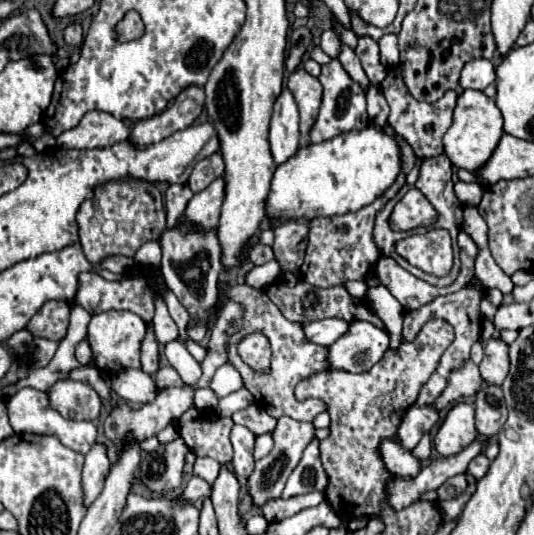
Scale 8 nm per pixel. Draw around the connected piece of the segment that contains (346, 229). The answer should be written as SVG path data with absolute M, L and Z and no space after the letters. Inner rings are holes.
M385 124L381 128L385 134L393 136L397 140L399 152L401 152L401 172L397 176L397 180L381 194L375 198L375 202L363 206L357 212L349 212L343 216L331 216L327 220L311 220L309 222L309 238L307 238L307 254L305 254L305 262L299 270L301 280L319 286L319 288L331 288L331 286L343 286L349 280L363 280L365 276L369 276L379 258L381 258L381 250L377 248L375 240L373 240L373 226L375 226L375 216L377 210L383 208L383 204L395 196L395 192L405 184L405 176L411 172L417 156L411 150L411 146L407 144L407 140L403 140L389 124Z

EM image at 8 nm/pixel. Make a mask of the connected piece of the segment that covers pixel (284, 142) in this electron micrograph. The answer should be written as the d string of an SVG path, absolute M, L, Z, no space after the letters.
M283 88L273 104L269 144L275 164L283 164L283 160L289 160L295 148L299 148L299 110L289 88Z

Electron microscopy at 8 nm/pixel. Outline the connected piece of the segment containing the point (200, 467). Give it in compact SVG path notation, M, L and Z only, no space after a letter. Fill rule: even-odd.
M197 458L195 460L195 466L193 466L193 474L197 474L199 478L203 478L205 482L213 484L215 482L215 476L219 474L219 462L217 460L211 460L211 458Z

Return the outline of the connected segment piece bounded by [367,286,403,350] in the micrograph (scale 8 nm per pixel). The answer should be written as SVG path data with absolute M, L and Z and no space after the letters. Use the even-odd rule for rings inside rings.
M375 286L369 288L367 292L367 302L371 304L371 308L375 310L375 314L381 318L381 322L385 324L385 330L389 332L389 348L397 350L401 340L401 324L403 324L403 306L391 296L391 292L387 292L385 286Z

